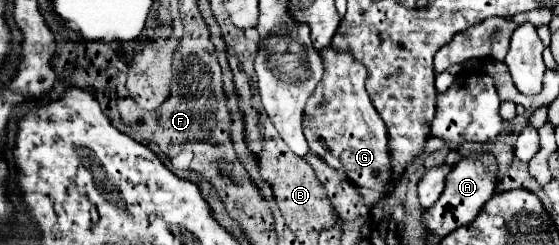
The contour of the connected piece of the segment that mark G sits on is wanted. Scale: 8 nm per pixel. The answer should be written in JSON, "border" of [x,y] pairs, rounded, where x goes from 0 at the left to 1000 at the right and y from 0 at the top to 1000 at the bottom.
{"border":[[[596,188],[581,196],[574,237],[581,302],[542,449],[542,531],[553,604],[592,686],[617,702],[635,751],[696,792],[703,776],[699,645],[692,612],[696,555],[653,367],[657,286],[646,253],[635,253],[628,220],[606,212]]]}

